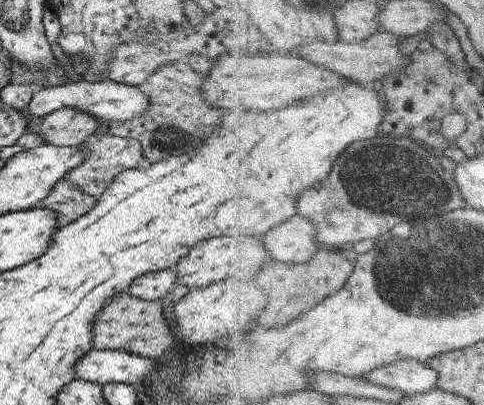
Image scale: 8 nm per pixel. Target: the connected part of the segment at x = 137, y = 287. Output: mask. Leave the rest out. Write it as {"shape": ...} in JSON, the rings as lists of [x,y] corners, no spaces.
{"shape":[[[166,268],[137,277],[124,293],[148,301],[160,300],[169,295],[175,283],[177,283],[177,273],[173,268]]]}

